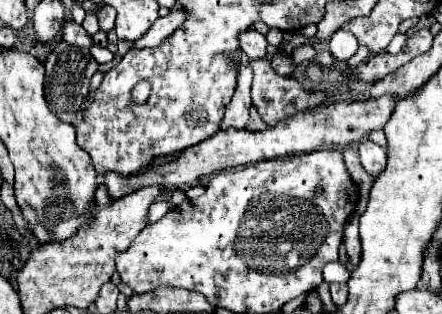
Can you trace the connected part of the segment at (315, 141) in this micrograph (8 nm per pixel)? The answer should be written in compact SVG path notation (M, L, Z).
M384 95L380 99L366 99L366 101L340 101L340 103L326 103L318 105L314 109L296 113L294 117L288 117L280 121L274 127L268 127L264 131L248 131L248 129L226 129L218 131L210 139L184 149L178 153L178 157L172 163L152 167L140 175L134 177L124 177L118 173L106 173L106 187L112 199L118 199L122 195L128 195L130 191L138 191L148 185L166 185L166 187L190 187L198 179L206 175L214 175L224 169L234 169L234 167L244 167L252 165L258 161L268 161L268 159L278 159L278 157L288 157L288 155L304 155L312 153L318 149L328 149L328 147L346 147L356 141L360 141L364 135L368 135L374 129L384 129L388 123L394 107L398 103L396 95Z

